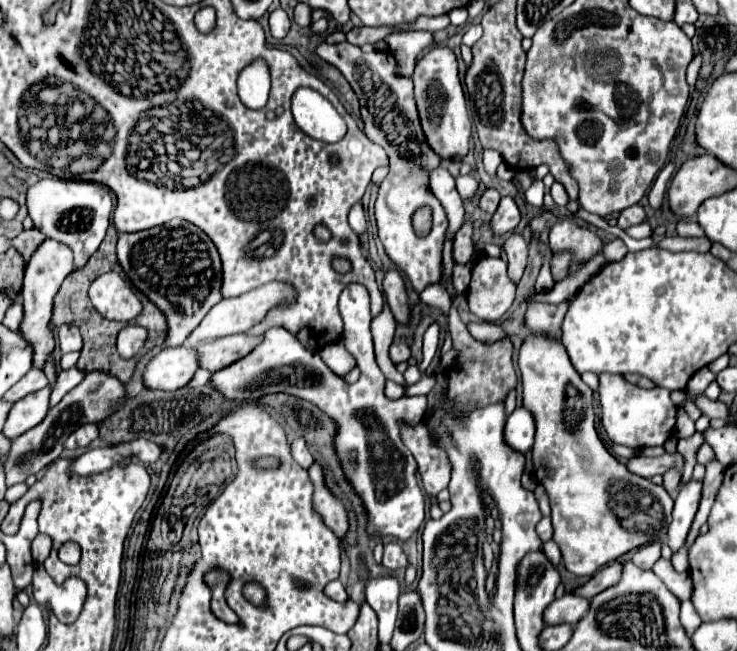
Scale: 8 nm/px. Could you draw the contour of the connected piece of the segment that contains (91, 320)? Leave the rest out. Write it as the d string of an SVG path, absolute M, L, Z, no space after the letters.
M109 225L107 229L107 235L101 243L101 247L91 255L89 263L83 267L83 269L77 269L73 273L67 275L67 279L63 281L57 297L55 297L55 305L53 305L53 323L59 325L59 323L75 323L79 329L81 329L81 335L83 335L83 351L81 351L81 357L77 361L77 367L79 369L85 369L85 371L105 371L105 373L111 373L115 377L119 377L121 381L129 381L135 373L135 361L125 361L117 355L115 351L115 337L117 337L117 323L115 321L107 321L103 319L101 315L97 315L95 307L89 303L89 295L87 295L87 289L89 289L89 283L93 283L93 279L97 279L99 275L107 273L107 271L117 271L121 275L123 269L115 257L115 243L119 239L119 233L113 225Z

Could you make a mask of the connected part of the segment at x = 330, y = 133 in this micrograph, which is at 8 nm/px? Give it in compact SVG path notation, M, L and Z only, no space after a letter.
M297 89L293 95L293 117L303 133L325 143L335 143L347 133L345 121L335 107L313 89Z

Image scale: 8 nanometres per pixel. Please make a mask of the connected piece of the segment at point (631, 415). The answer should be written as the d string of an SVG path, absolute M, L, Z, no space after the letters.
M599 375L601 423L613 443L629 445L633 449L643 445L663 445L675 427L677 407L669 399L669 389L641 389L621 375Z

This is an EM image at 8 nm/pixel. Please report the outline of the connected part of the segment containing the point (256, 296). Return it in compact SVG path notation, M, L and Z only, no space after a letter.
M265 283L245 295L239 297L229 297L229 299L221 299L201 321L201 325L191 333L191 337L187 339L187 345L203 341L203 339L217 339L217 337L227 337L227 335L237 335L237 333L247 333L249 327L261 323L261 319L265 319L265 315L273 309L273 307L281 307L281 303L285 303L285 299L289 299L289 295L293 295L293 291L289 291L289 287L285 287L285 283Z

